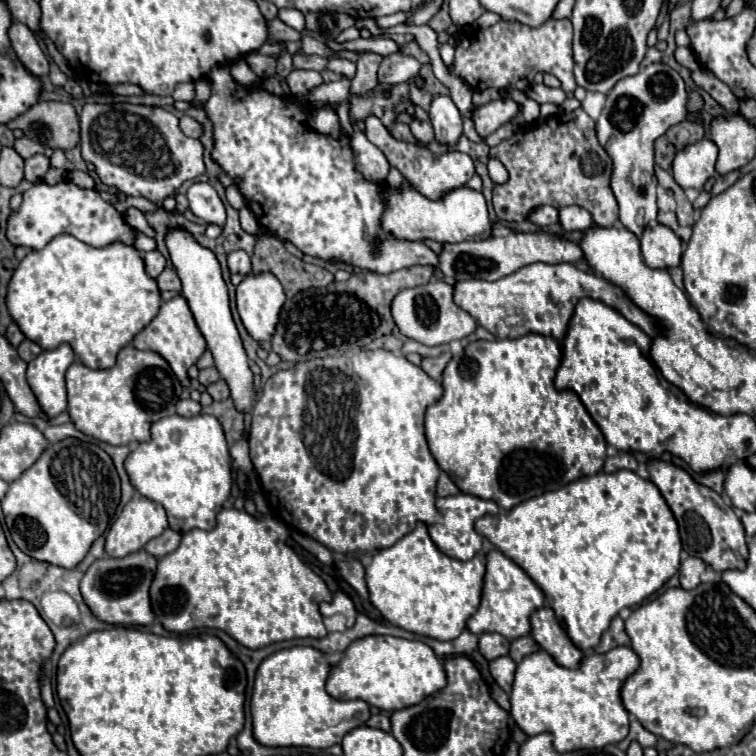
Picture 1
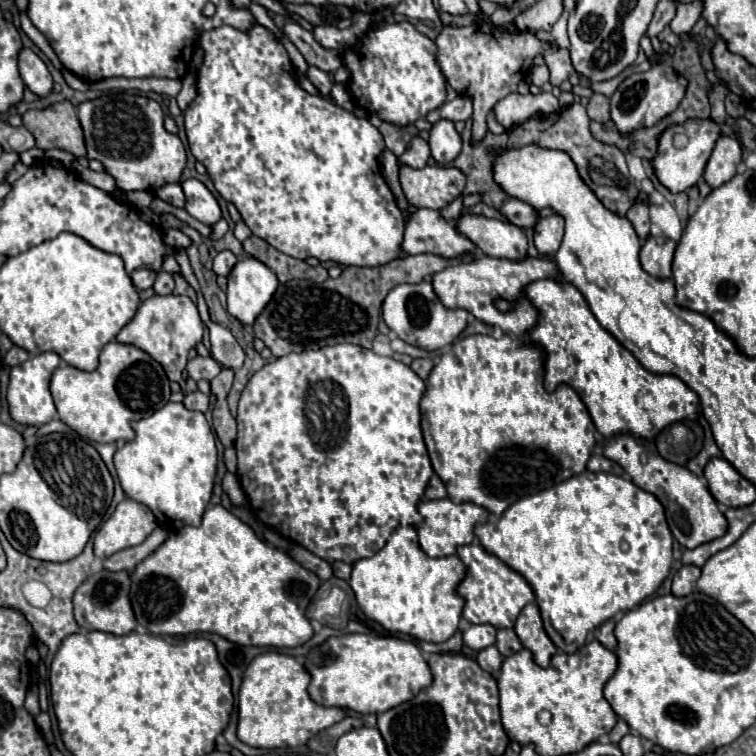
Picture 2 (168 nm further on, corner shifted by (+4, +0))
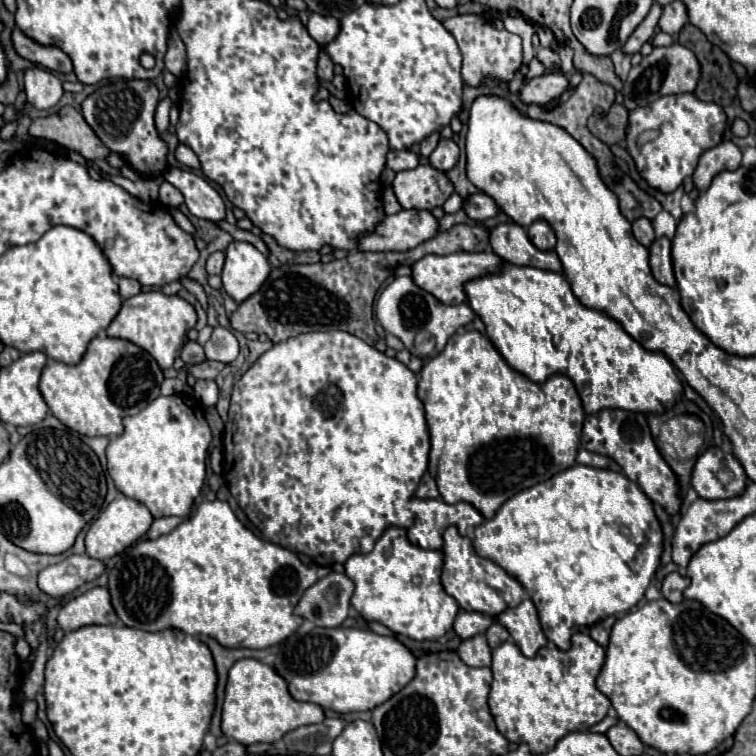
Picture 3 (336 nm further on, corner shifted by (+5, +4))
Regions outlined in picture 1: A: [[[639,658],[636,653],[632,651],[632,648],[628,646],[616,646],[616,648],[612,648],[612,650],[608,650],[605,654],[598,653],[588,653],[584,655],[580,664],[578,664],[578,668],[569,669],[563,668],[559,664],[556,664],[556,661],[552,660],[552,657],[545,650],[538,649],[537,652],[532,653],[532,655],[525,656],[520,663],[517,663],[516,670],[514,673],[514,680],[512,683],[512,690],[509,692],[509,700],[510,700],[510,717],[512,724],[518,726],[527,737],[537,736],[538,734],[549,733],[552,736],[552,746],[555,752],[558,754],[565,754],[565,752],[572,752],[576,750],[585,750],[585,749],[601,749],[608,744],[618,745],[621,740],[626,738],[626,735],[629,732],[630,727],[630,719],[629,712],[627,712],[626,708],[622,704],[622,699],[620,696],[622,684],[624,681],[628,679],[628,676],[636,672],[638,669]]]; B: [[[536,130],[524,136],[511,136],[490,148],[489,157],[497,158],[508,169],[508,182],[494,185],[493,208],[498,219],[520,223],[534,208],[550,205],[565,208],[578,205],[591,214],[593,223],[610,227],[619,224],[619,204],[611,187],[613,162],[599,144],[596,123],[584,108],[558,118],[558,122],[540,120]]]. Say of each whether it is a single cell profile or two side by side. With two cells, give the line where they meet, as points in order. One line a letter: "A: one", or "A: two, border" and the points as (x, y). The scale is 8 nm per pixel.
A: one
B: one

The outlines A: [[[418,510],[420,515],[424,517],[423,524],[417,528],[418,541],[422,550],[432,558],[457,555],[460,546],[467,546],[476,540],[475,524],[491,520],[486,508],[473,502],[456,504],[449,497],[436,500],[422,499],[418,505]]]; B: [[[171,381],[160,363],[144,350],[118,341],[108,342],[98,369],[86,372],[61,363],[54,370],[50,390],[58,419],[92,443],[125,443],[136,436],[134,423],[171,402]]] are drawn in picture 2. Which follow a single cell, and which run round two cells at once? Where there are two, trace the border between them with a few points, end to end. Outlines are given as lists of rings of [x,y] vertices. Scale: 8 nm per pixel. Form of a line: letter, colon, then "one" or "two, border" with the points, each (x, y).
A: one
B: one

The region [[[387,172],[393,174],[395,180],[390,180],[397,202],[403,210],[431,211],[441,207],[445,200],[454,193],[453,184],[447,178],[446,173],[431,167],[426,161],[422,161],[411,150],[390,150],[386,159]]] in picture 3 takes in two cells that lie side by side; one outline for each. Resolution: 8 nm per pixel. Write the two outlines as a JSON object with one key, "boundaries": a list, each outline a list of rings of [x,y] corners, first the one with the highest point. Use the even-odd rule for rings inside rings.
{"boundaries":[[[[390,150],[387,153],[386,169],[387,172],[395,174],[402,172],[402,170],[411,170],[417,165],[420,165],[422,159],[411,150]]],[[[426,161],[411,170],[402,170],[390,180],[397,202],[403,210],[431,211],[441,207],[454,193],[446,173],[431,167]]]]}

